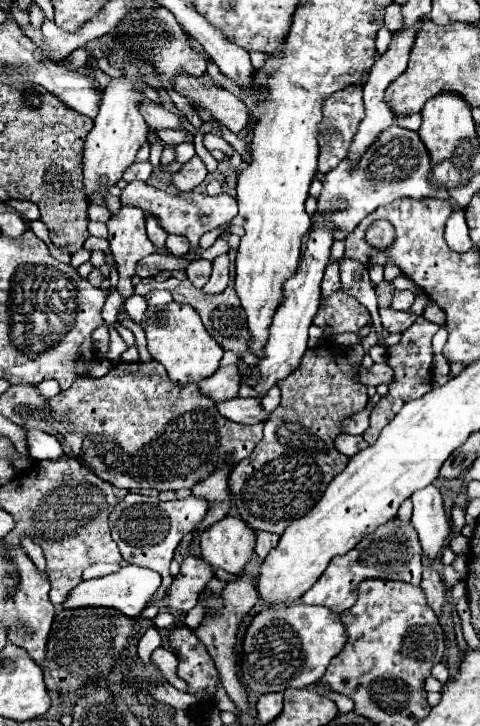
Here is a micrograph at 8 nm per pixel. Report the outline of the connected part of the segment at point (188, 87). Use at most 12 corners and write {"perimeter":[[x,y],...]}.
{"perimeter":[[176,76],[174,90],[196,110],[240,134],[250,122],[246,104],[224,88]]}

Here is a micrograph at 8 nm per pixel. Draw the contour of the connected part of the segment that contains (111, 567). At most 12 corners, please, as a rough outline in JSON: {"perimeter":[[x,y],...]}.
{"perimeter":[[94,564],[83,572],[83,579],[100,578],[116,572],[118,564]]}

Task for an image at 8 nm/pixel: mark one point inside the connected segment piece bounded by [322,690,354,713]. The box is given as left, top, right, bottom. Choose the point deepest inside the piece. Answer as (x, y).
(344, 704)

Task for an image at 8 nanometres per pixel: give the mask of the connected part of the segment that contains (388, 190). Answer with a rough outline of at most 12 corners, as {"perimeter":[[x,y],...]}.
{"perimeter":[[390,126],[322,182],[318,224],[344,240],[378,206],[440,198],[412,130]]}

